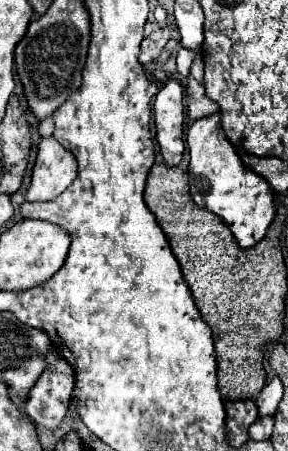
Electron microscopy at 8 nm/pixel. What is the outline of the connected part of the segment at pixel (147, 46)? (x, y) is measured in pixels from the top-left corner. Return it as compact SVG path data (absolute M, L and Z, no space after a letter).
M163 27L163 29L159 29L159 31L151 33L149 37L145 37L145 39L141 41L139 61L141 61L143 65L153 63L153 61L159 57L159 53L165 49L165 43L167 43L171 37L173 37L171 27Z

